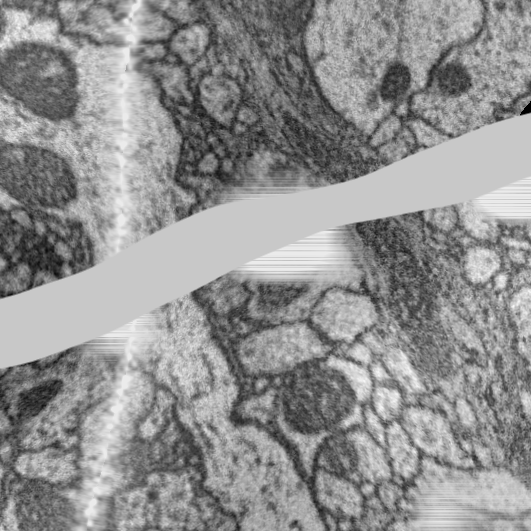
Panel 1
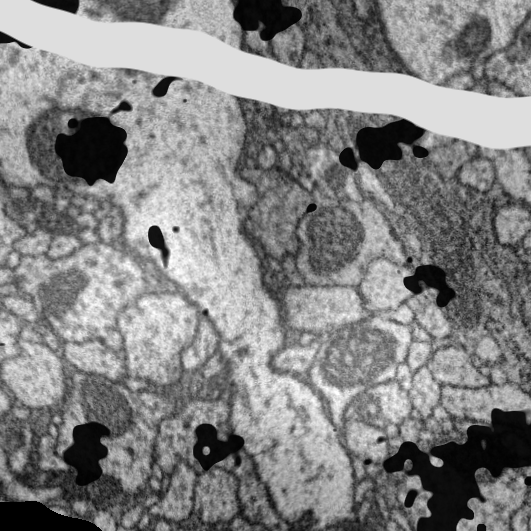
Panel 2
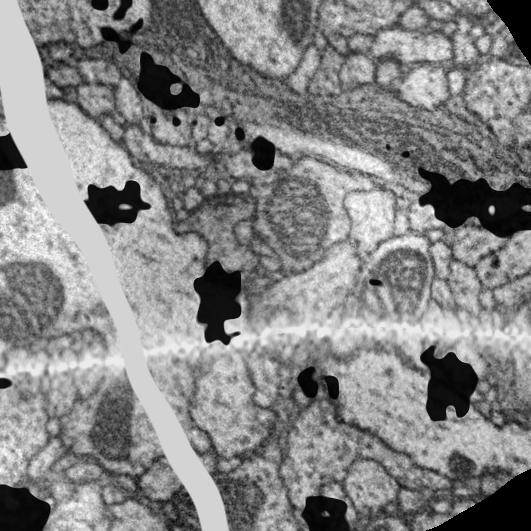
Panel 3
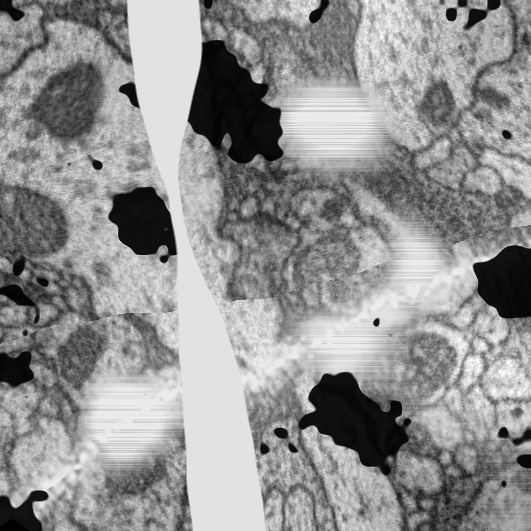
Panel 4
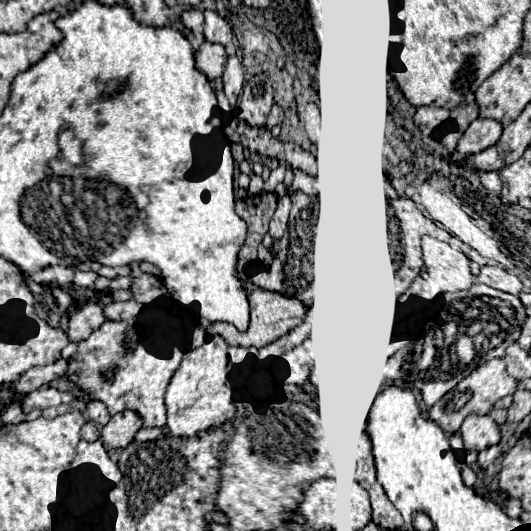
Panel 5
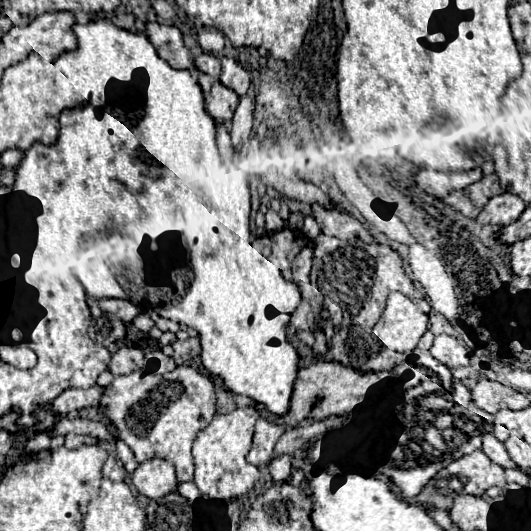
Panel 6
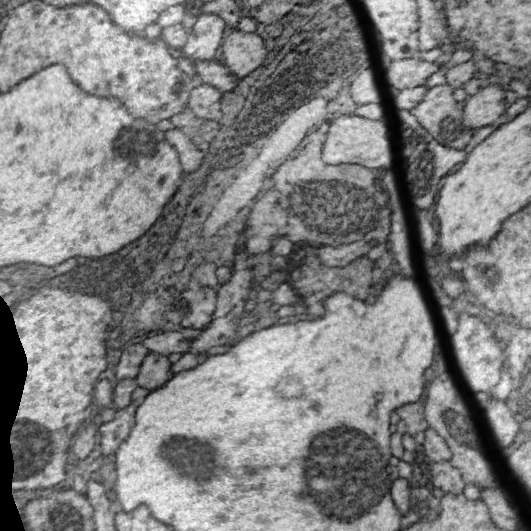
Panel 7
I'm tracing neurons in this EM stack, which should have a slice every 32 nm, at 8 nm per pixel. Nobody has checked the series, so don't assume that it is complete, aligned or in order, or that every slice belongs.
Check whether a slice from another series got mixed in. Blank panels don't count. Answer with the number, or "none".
none

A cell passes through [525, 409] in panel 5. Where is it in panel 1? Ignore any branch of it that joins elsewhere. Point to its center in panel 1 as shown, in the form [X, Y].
[388, 493]

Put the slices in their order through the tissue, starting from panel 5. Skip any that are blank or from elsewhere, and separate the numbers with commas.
5, 6, 7, 3, 4, 2, 1

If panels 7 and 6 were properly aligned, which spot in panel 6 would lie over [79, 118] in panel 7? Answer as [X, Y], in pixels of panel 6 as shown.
[476, 80]

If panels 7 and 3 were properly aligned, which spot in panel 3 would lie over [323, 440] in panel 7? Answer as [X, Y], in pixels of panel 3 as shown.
[41, 270]

